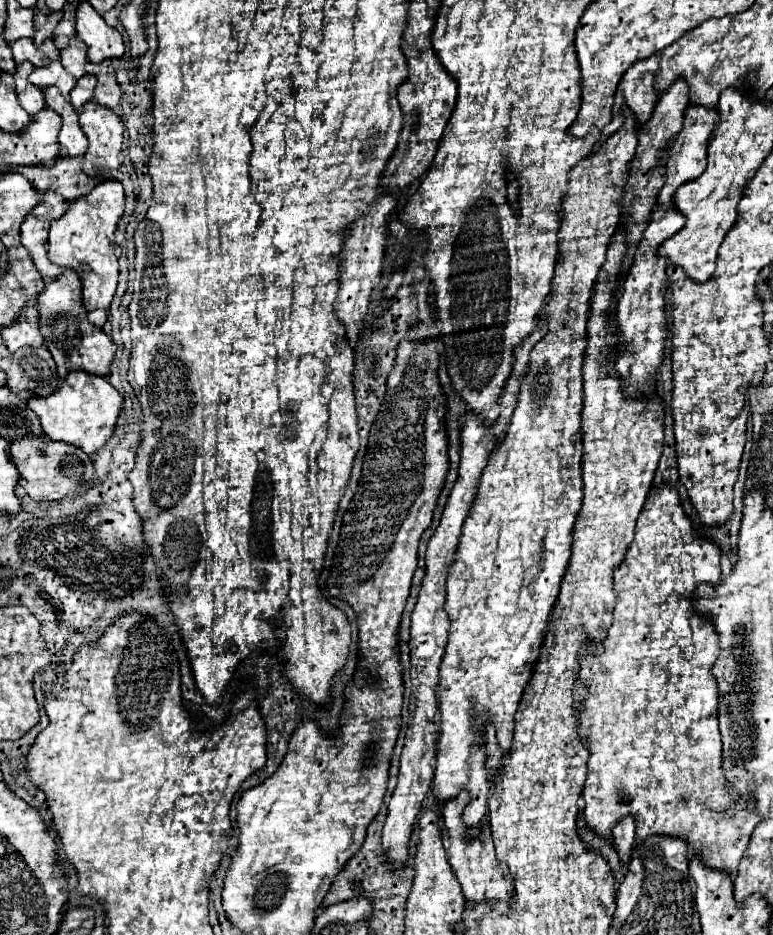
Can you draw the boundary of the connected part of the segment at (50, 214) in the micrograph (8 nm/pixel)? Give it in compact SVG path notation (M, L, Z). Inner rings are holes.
M46 190L38 206L34 206L34 210L30 210L22 222L22 244L26 250L30 250L36 270L48 280L56 278L62 272L62 268L52 264L48 258L48 228L52 220L60 218L66 212L66 206L68 202L60 194Z

